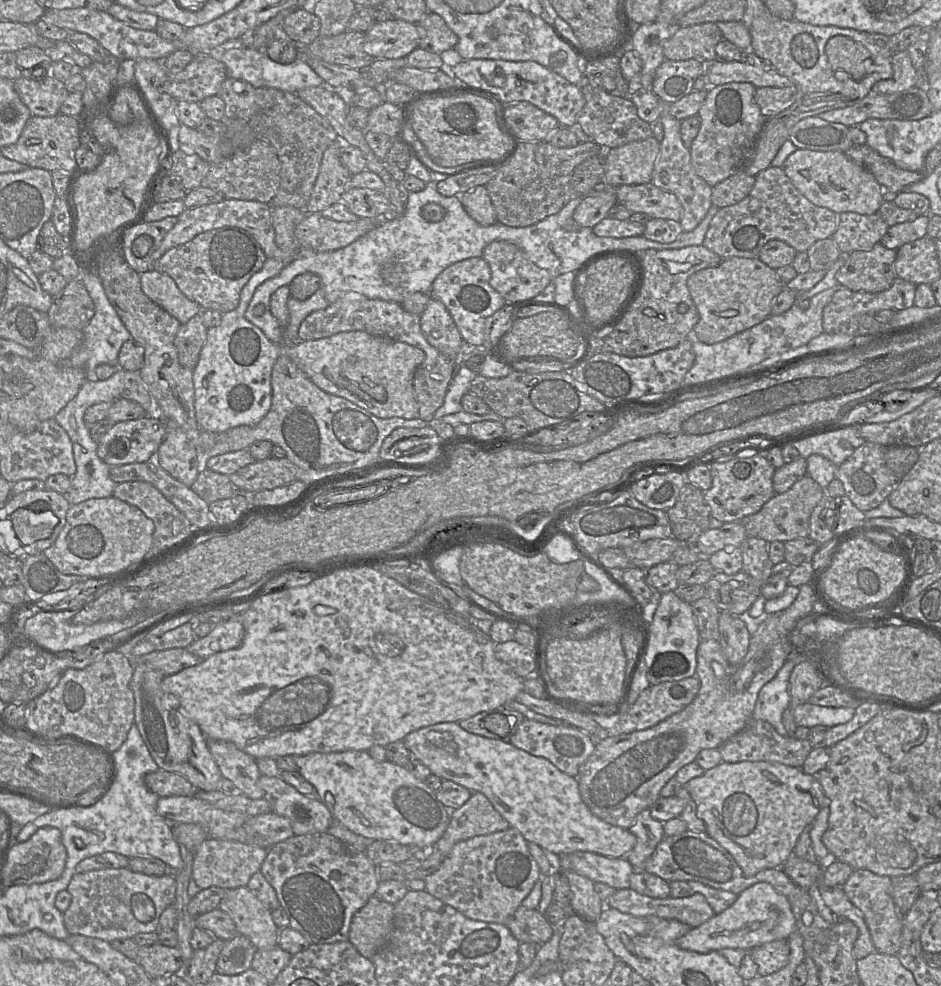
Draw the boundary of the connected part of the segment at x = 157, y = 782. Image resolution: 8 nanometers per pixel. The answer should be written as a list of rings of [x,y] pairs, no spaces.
[[[159,769],[145,775],[144,783],[154,794],[161,797],[194,796],[198,789],[180,774]]]

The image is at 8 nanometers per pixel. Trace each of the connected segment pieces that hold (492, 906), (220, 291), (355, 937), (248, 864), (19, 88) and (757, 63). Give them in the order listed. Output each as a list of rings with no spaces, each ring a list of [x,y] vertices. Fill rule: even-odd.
[[[515,828],[456,843],[439,869],[425,877],[425,890],[467,918],[506,924],[541,877],[528,842]]]
[[[224,227],[201,233],[192,240],[173,247],[155,263],[153,270],[169,275],[180,291],[203,310],[226,313],[240,301],[240,292],[264,265],[267,257],[256,239],[247,231]]]
[[[372,896],[351,921],[349,941],[357,951],[372,960],[387,941],[392,928],[394,905]]]
[[[208,838],[193,853],[192,877],[200,889],[212,886],[233,889],[247,886],[251,876],[260,871],[268,849],[231,840]]]
[[[48,75],[43,79],[18,77],[14,88],[33,116],[50,117],[60,113],[60,107],[69,92],[63,82]]]
[[[751,49],[742,51],[739,61],[723,62],[719,59],[705,65],[708,85],[718,86],[731,82],[746,82],[755,88],[794,87],[793,82],[780,75],[770,64]]]

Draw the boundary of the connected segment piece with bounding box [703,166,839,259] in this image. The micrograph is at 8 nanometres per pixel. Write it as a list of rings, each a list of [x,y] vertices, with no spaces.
[[[770,166],[756,176],[755,184],[746,198],[718,210],[710,223],[703,245],[722,259],[757,258],[769,240],[781,240],[798,252],[806,252],[815,242],[833,236],[838,226],[838,215],[828,208],[814,205],[804,197],[792,184],[783,167]]]

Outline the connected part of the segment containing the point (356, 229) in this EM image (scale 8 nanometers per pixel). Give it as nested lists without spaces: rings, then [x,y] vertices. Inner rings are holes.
[[[308,213],[297,225],[295,237],[301,249],[313,251],[331,251],[345,247],[372,230],[379,220],[359,218],[354,222],[338,222],[322,216],[320,213]]]

